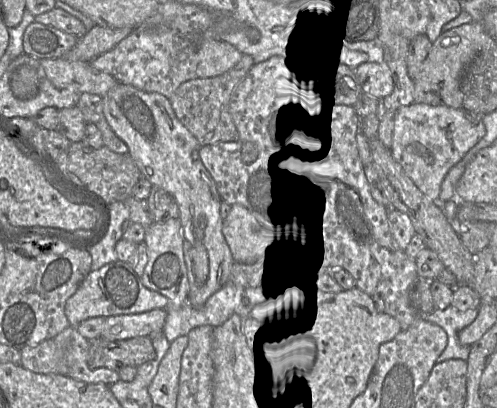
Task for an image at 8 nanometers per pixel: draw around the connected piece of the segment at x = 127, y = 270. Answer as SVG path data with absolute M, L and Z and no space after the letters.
M117 260L90 271L76 292L66 301L65 315L71 327L93 317L111 317L166 309L169 300L162 294L148 289L131 264Z

